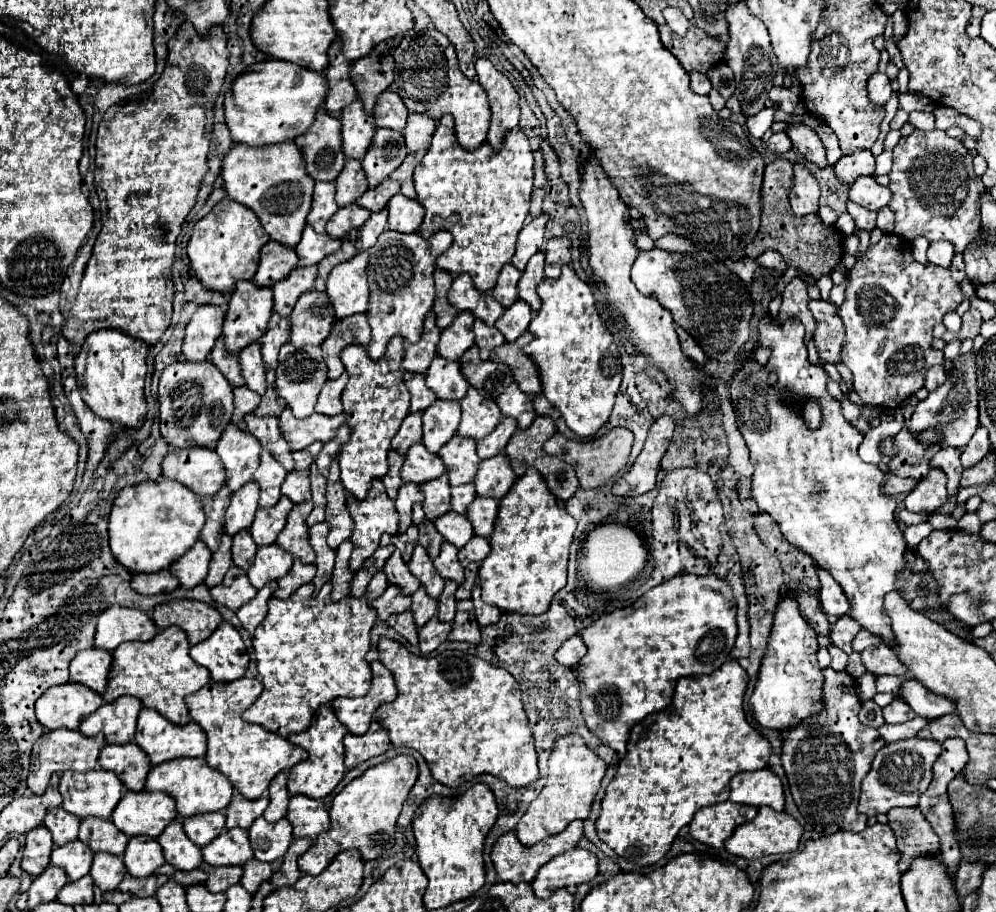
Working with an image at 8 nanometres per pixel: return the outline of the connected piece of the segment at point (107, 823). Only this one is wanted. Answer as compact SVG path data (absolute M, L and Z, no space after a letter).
M100 817L82 819L78 839L86 843L94 853L106 851L114 855L122 855L128 843L128 837L122 831L118 831L110 819L100 819Z

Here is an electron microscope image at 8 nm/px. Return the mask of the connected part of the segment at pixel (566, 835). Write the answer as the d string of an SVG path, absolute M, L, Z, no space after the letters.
M582 821L570 823L570 825L564 829L564 833L558 833L558 835L554 835L554 837L546 837L546 841L540 841L538 845L532 845L532 847L522 845L514 833L502 835L502 837L496 841L494 849L492 849L492 861L494 861L494 865L496 865L498 879L504 881L504 883L514 883L514 885L518 885L520 881L532 883L534 877L536 877L536 873L538 873L538 869L540 869L542 865L546 865L552 857L574 849L574 847L578 845L580 837L582 837Z

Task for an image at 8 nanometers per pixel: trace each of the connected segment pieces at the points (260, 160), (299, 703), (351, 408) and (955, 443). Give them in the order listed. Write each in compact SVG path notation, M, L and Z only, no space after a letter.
M236 143L222 159L220 177L224 181L228 199L252 209L272 241L290 247L298 245L306 227L306 215L312 205L314 181L306 173L302 153L298 153L298 147L294 143L268 145L266 149Z
M378 571L372 577L372 581L368 583L368 589L360 599L346 597L338 603L332 603L332 599L330 599L332 585L330 583L326 583L316 597L314 597L314 585L310 585L310 583L298 587L288 599L272 597L268 601L266 619L254 631L254 655L256 655L258 673L264 677L264 681L262 681L264 691L256 699L256 703L242 713L242 719L246 723L266 727L272 733L286 737L290 733L306 731L320 705L330 703L336 697L366 695L370 689L370 683L372 683L372 671L366 661L366 653L370 651L370 631L376 623L376 613L370 607L370 603L374 599L378 599L386 587L388 587L386 575L382 571Z
M392 337L388 349L382 359L372 361L362 345L350 345L342 349L340 359L348 373L348 383L342 393L344 417L350 427L350 441L344 445L338 461L340 461L340 481L342 487L356 499L364 499L370 483L374 479L382 479L388 473L388 449L390 441L402 425L402 419L408 415L410 393L406 393L406 385L402 379L402 337Z
M950 341L944 345L944 357L952 361L948 379L936 391L932 391L924 401L914 409L912 419L908 421L908 431L918 433L918 429L942 429L946 433L946 445L942 447L966 447L978 427L978 385L976 385L976 353L960 353L962 341Z

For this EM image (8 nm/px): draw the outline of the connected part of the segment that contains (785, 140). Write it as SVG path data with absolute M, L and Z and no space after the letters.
M782 131L782 133L774 133L768 141L766 141L766 149L770 151L770 153L786 153L786 151L790 151L792 149L792 141L790 141L790 137Z

